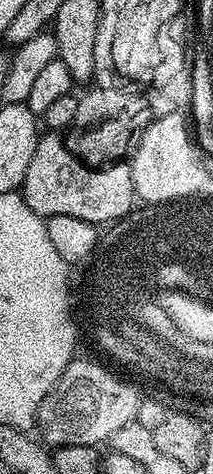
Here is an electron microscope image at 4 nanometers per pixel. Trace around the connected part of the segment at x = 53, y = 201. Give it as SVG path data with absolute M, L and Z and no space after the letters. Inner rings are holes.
M54 130L39 135L20 195L38 216L65 216L67 220L87 220L95 226L120 221L136 208L129 163L115 162L102 167L88 165L72 155L65 139Z

